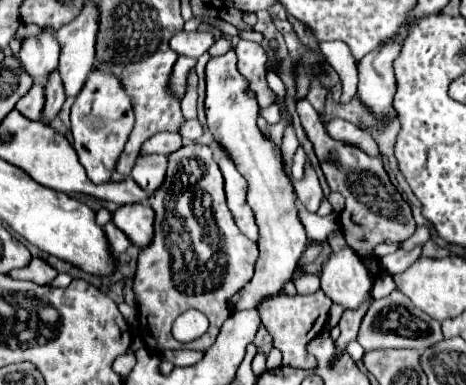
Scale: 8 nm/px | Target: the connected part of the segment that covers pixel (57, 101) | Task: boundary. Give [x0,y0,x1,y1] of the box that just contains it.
[40,72,66,124]

